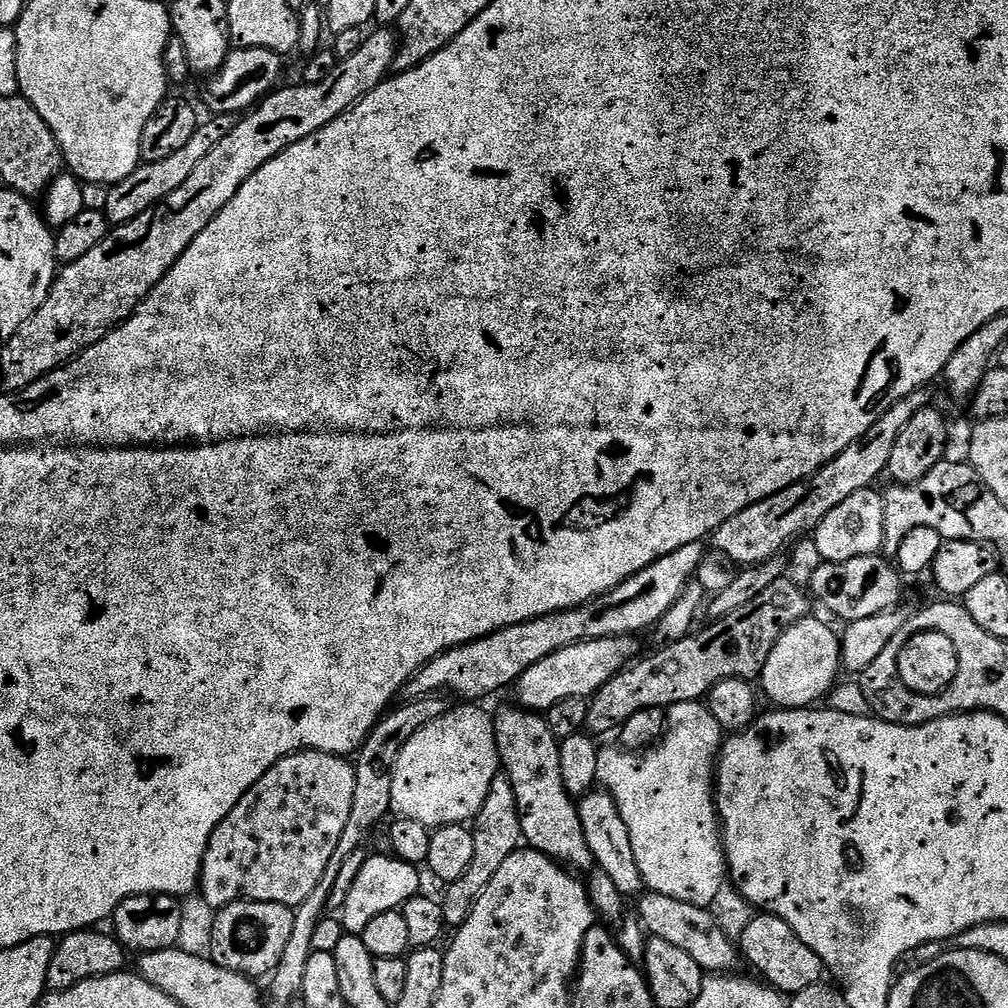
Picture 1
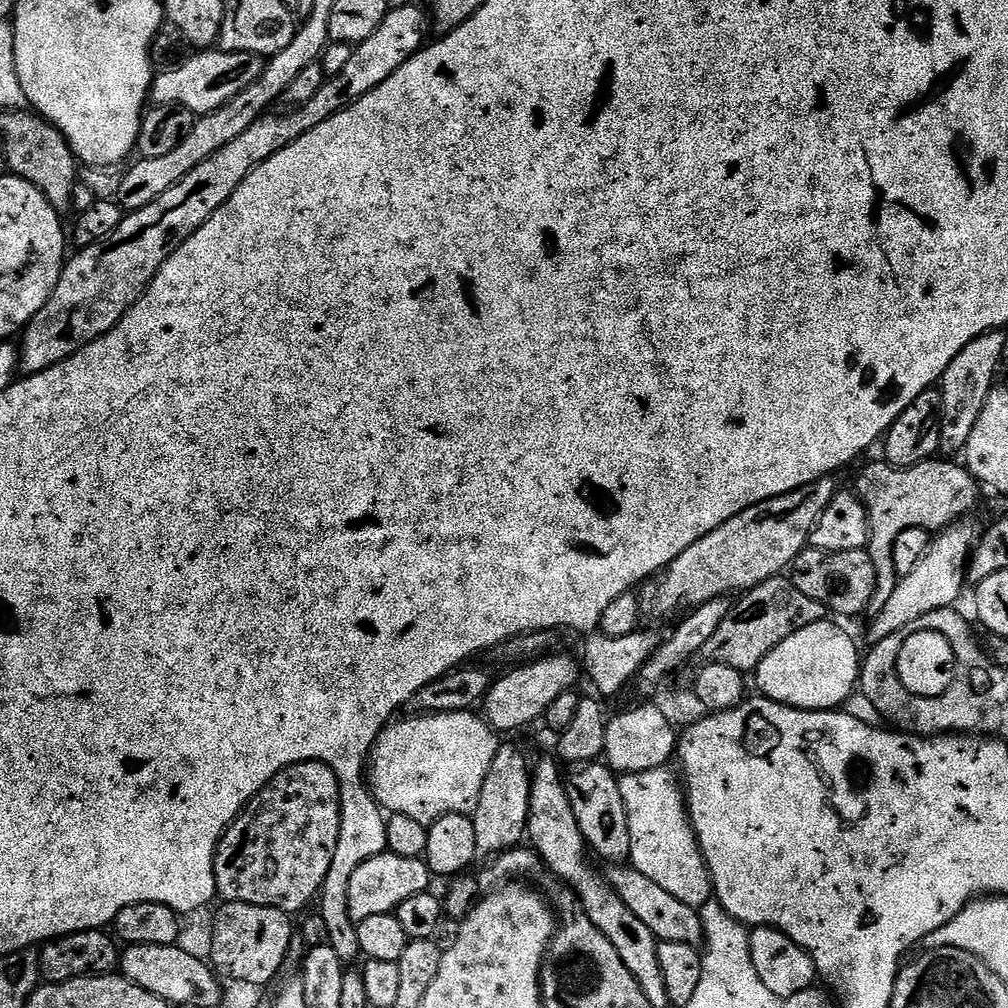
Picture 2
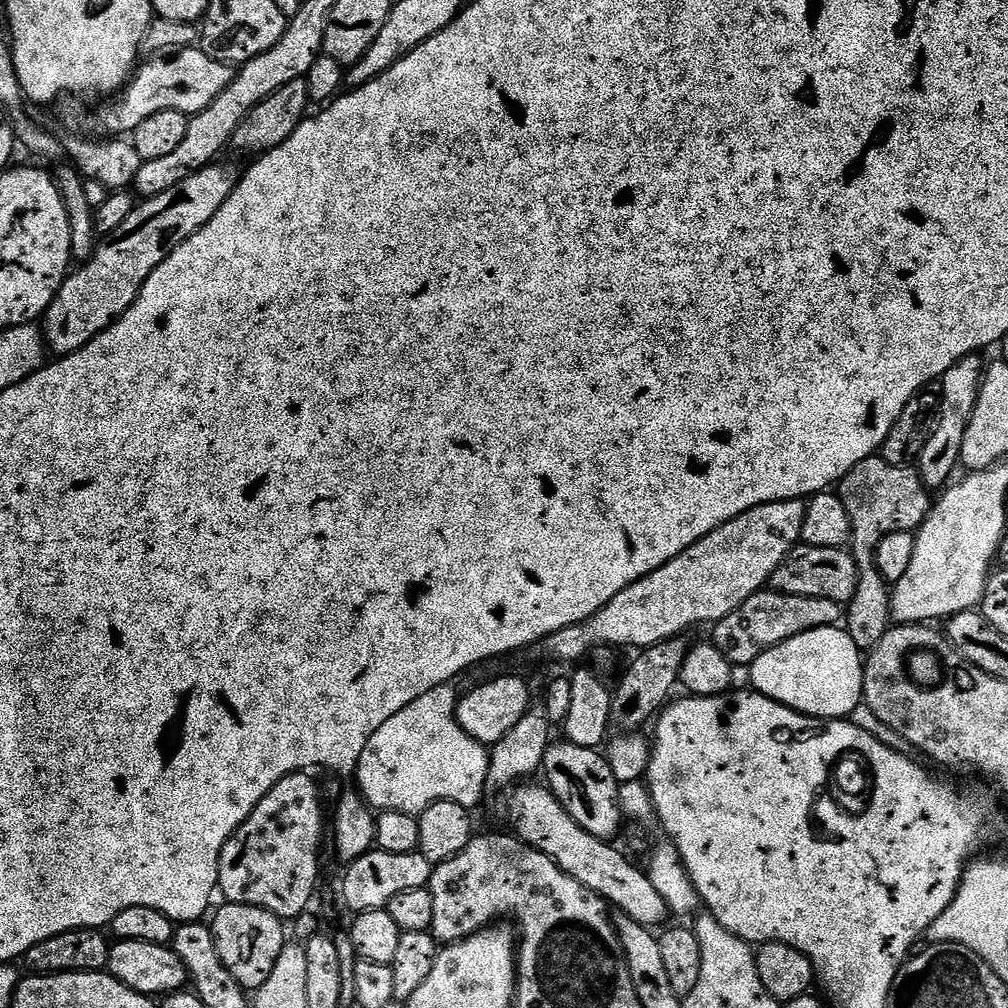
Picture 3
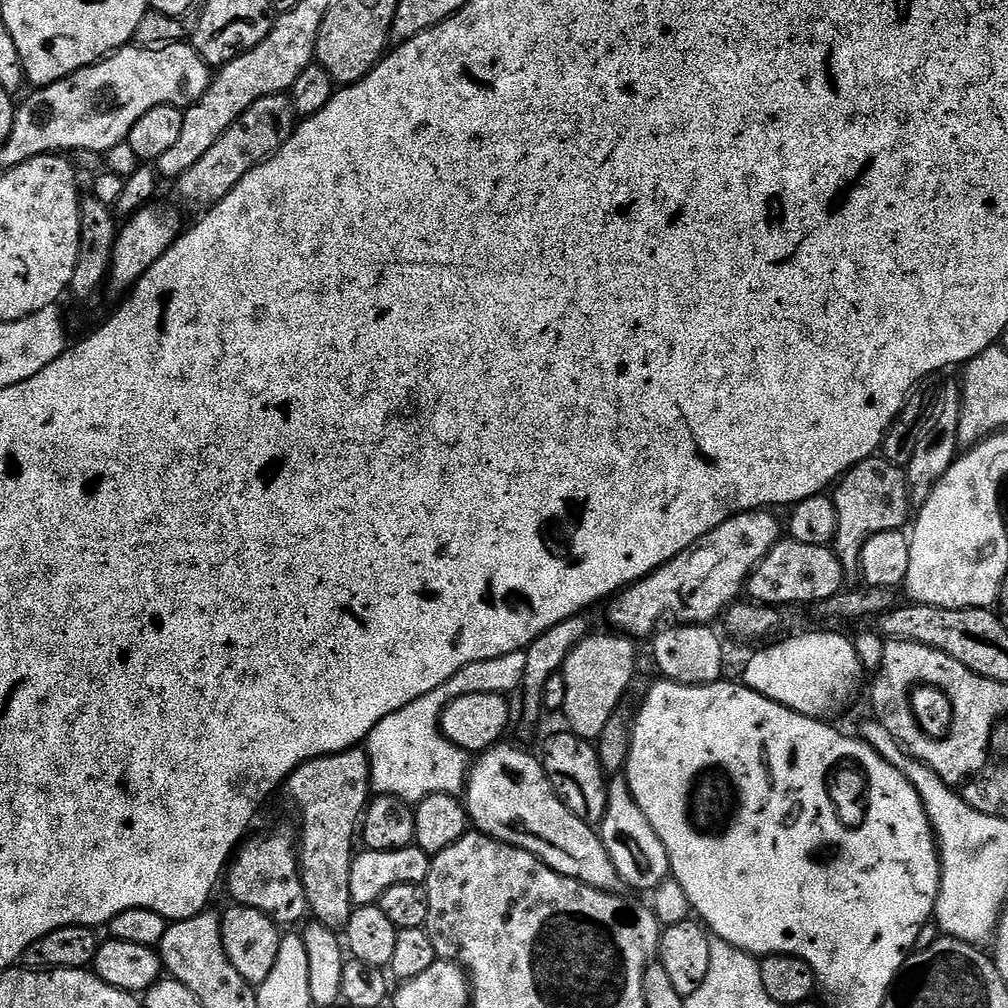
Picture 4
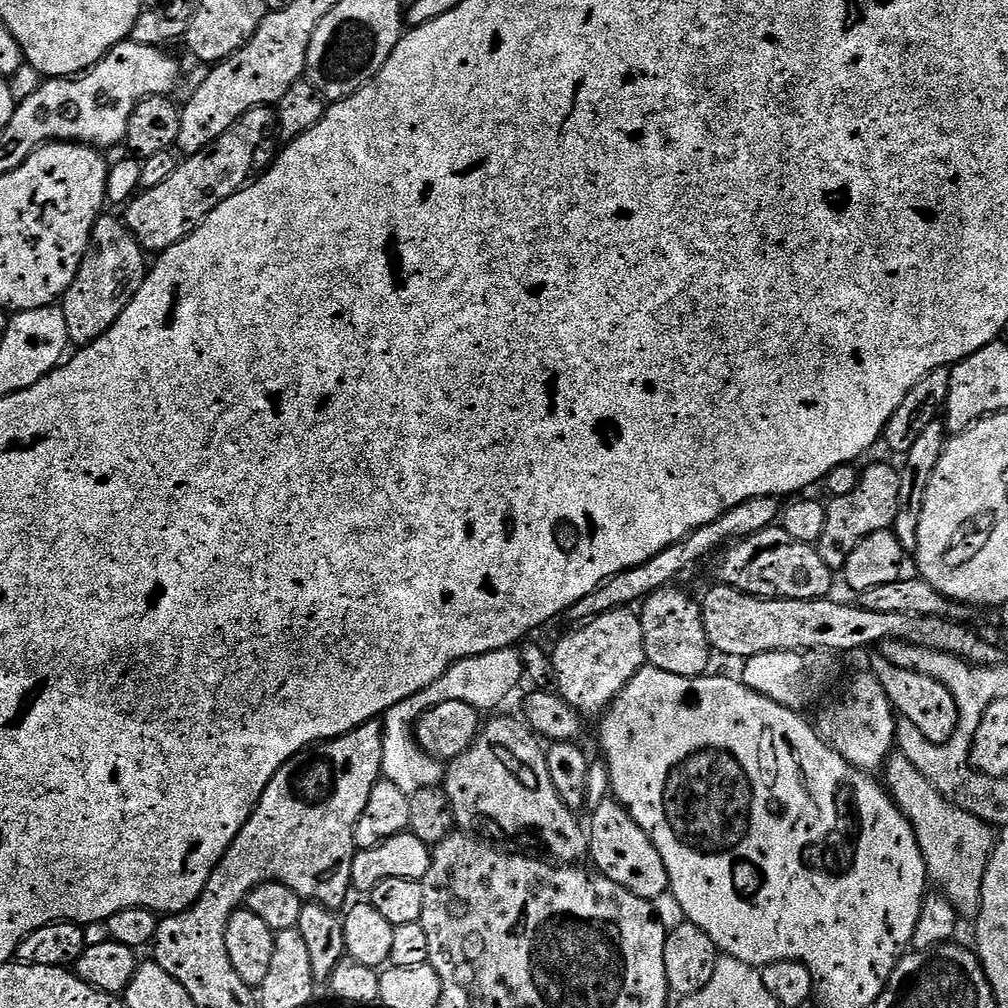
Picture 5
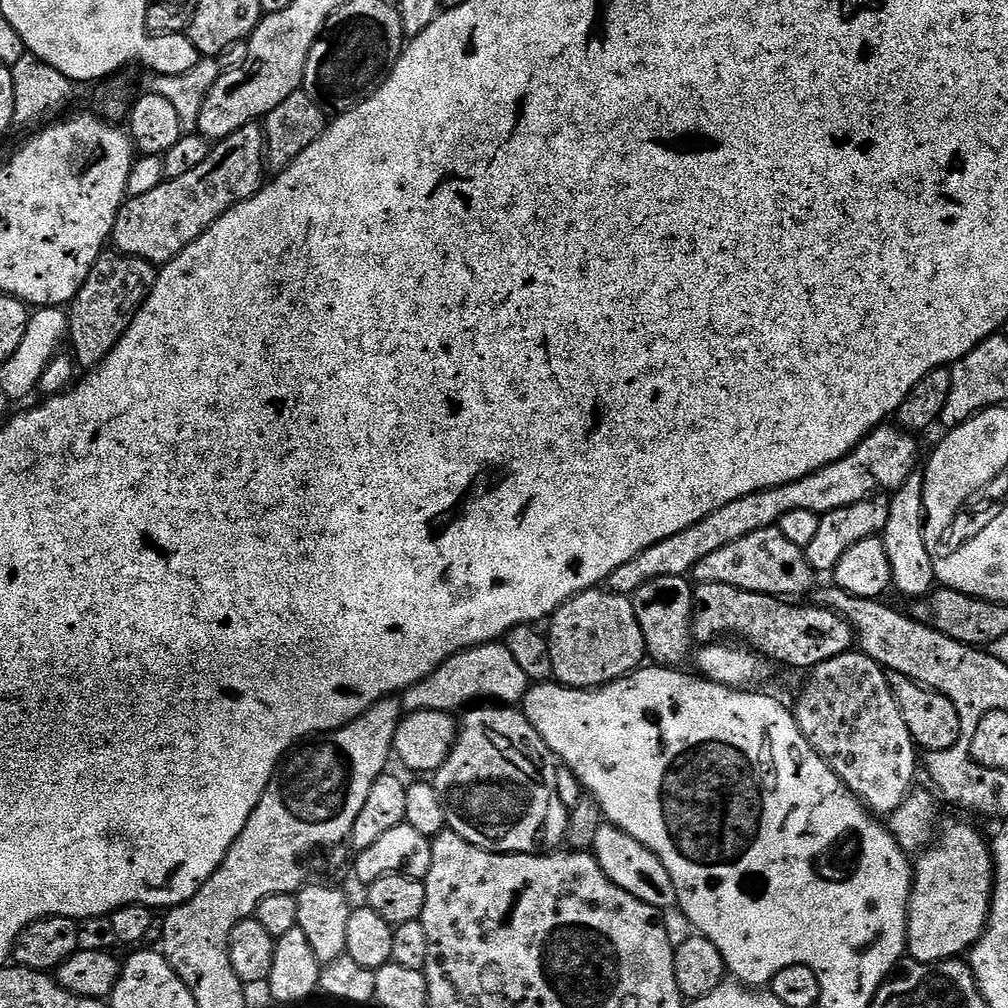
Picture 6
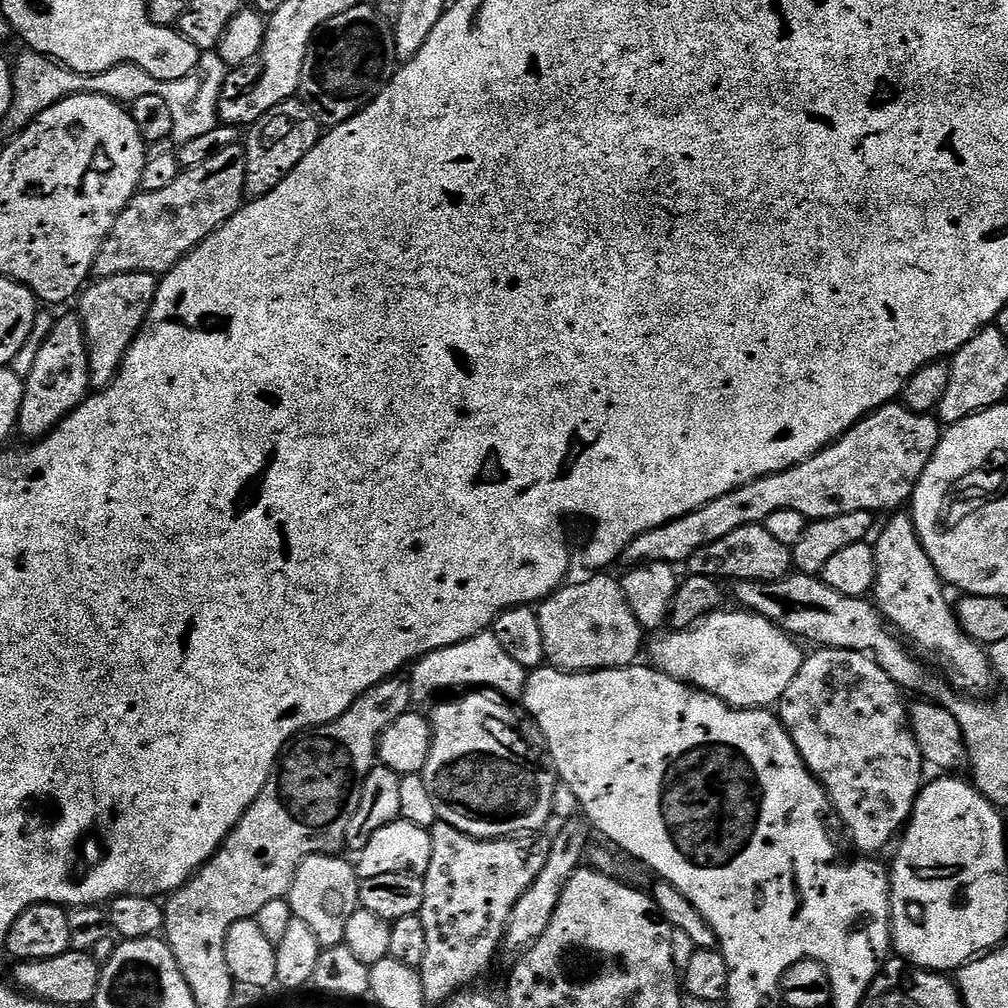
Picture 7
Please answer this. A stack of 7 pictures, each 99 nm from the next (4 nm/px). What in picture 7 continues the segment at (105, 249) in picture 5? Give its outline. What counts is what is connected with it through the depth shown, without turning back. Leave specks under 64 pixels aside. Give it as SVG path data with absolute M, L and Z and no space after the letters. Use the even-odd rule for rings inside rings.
M136 271L99 277L95 282L81 291L78 315L84 324L84 337L88 343L89 381L93 389L103 390L118 374L133 338L140 332L156 297L159 279L155 273Z

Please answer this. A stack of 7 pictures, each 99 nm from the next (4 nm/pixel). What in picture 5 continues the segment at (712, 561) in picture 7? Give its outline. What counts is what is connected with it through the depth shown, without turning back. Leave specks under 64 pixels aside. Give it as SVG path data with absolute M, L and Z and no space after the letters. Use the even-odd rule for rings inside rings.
M773 526L762 530L744 540L735 541L731 546L723 549L719 557L720 565L716 568L716 580L722 584L729 584L740 592L751 596L761 596L763 600L822 600L829 595L832 588L833 565L822 562L819 547L798 542L786 534L782 526Z

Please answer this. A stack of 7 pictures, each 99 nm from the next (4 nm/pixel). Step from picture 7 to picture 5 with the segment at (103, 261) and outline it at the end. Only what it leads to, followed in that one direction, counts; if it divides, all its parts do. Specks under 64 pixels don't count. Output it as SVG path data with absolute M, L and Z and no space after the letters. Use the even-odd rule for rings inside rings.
M275 107L255 108L242 114L242 118L234 122L234 126L230 126L230 130L226 130L209 151L199 152L177 163L174 174L170 174L162 186L154 186L154 190L143 190L133 196L123 209L124 223L145 253L165 252L170 246L185 240L219 204L226 202L226 198L247 188L253 177L263 173L278 155L276 144Z

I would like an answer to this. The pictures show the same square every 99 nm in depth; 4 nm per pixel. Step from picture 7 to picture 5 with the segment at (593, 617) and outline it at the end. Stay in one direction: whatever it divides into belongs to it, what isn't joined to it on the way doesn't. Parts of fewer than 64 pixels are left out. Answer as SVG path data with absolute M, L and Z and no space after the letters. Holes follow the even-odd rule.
M632 608L610 610L598 618L588 621L571 629L569 636L564 636L551 649L552 665L556 671L555 691L570 707L579 712L581 717L599 717L612 707L612 703L620 697L622 690L638 674L646 664L646 646L644 645L644 631L639 615Z

